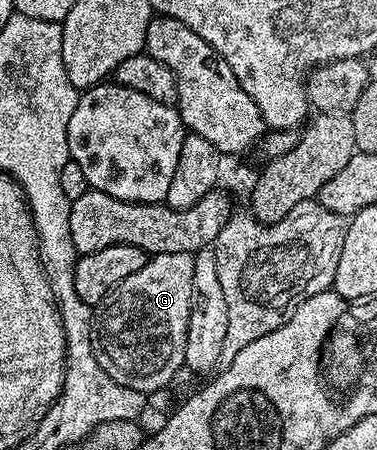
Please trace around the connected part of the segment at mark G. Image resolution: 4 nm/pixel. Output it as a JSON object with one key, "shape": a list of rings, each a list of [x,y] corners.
{"shape":[[[187,252],[179,254],[150,255],[143,270],[135,270],[131,278],[119,282],[101,303],[96,305],[93,314],[93,349],[95,358],[119,386],[139,390],[146,394],[165,388],[173,380],[177,371],[185,368],[185,351],[187,350],[187,326],[193,309],[193,275],[195,262]]]}

